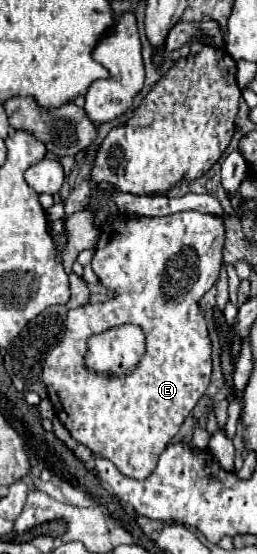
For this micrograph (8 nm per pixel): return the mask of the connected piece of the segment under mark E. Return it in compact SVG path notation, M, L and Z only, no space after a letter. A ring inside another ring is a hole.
M197 211L173 213L167 217L111 219L109 227L103 227L101 231L91 267L101 285L113 291L113 299L109 299L105 307L81 307L79 311L69 311L63 341L45 359L43 383L47 385L49 399L59 421L67 427L75 441L89 447L93 455L109 459L131 479L147 479L153 473L159 455L177 435L181 423L193 411L209 385L211 339L205 311L199 301L219 277L223 265L223 243L223 219ZM121 325L137 325L145 333L145 353L137 367L127 375L95 373L87 369L85 353L89 337Z

